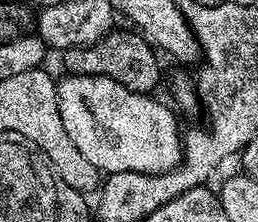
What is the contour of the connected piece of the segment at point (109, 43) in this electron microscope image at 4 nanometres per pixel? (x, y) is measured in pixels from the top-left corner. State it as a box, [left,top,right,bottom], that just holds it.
[62,30,160,94]

